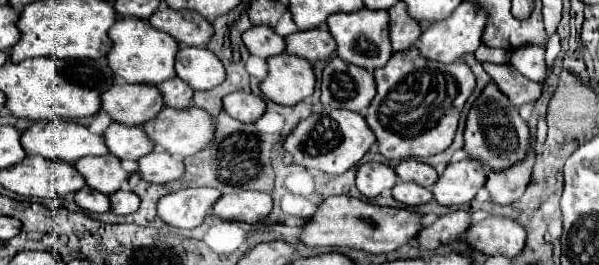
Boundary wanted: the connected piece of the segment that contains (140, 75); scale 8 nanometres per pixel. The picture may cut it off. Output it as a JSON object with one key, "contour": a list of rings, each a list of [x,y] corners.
{"contour":[[[119,19],[111,29],[109,29],[109,39],[111,39],[111,51],[107,53],[109,67],[117,77],[121,77],[125,83],[131,85],[159,85],[161,81],[173,79],[175,77],[175,55],[179,51],[179,43],[169,37],[167,33],[161,33],[153,29],[147,21],[141,19]]]}

